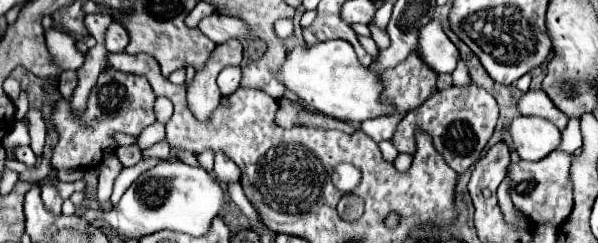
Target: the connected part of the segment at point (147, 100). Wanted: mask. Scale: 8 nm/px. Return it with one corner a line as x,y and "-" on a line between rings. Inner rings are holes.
105,68
99,74
99,80
91,90
87,108
81,116
73,114
69,120
63,122
63,100
53,106
49,126
59,134
59,140
51,154
51,166
57,170
87,170
101,164
101,160
107,160
107,152
115,150
113,132
137,136
143,128
155,122
153,104
155,94
145,76

